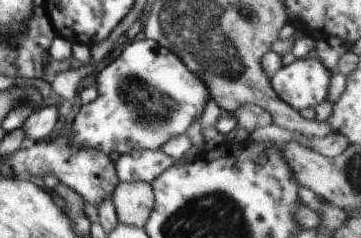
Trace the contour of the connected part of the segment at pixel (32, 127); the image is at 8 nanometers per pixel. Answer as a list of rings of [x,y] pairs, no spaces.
[[[56,105],[36,109],[21,128],[26,132],[25,144],[36,143],[48,138],[50,132],[58,131],[63,118],[58,114]]]

